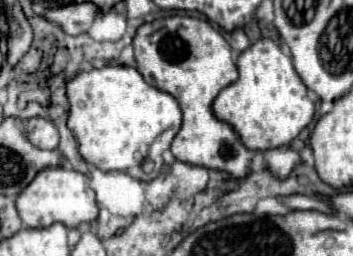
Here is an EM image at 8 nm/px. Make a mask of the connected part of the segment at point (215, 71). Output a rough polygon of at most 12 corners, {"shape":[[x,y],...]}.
{"shape":[[208,20],[140,26],[138,72],[184,120],[186,164],[246,178],[256,152],[212,110],[238,78]]}

